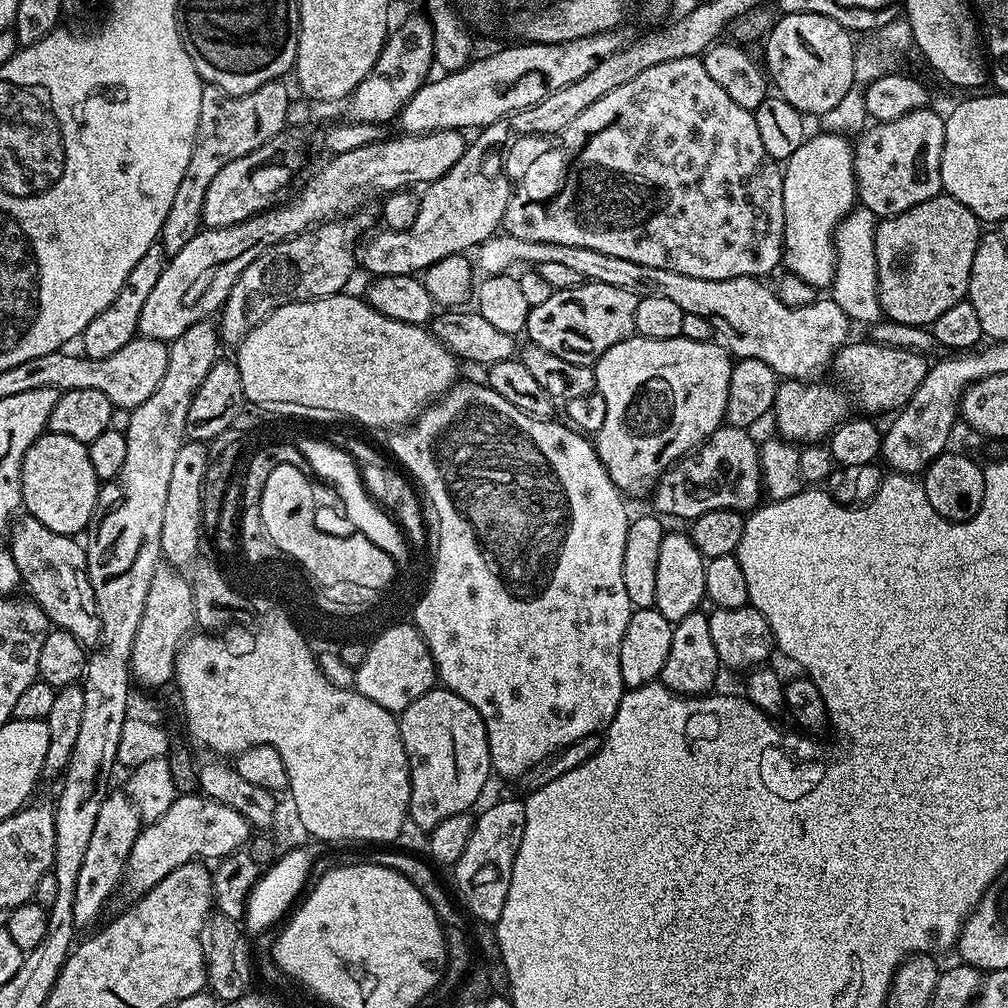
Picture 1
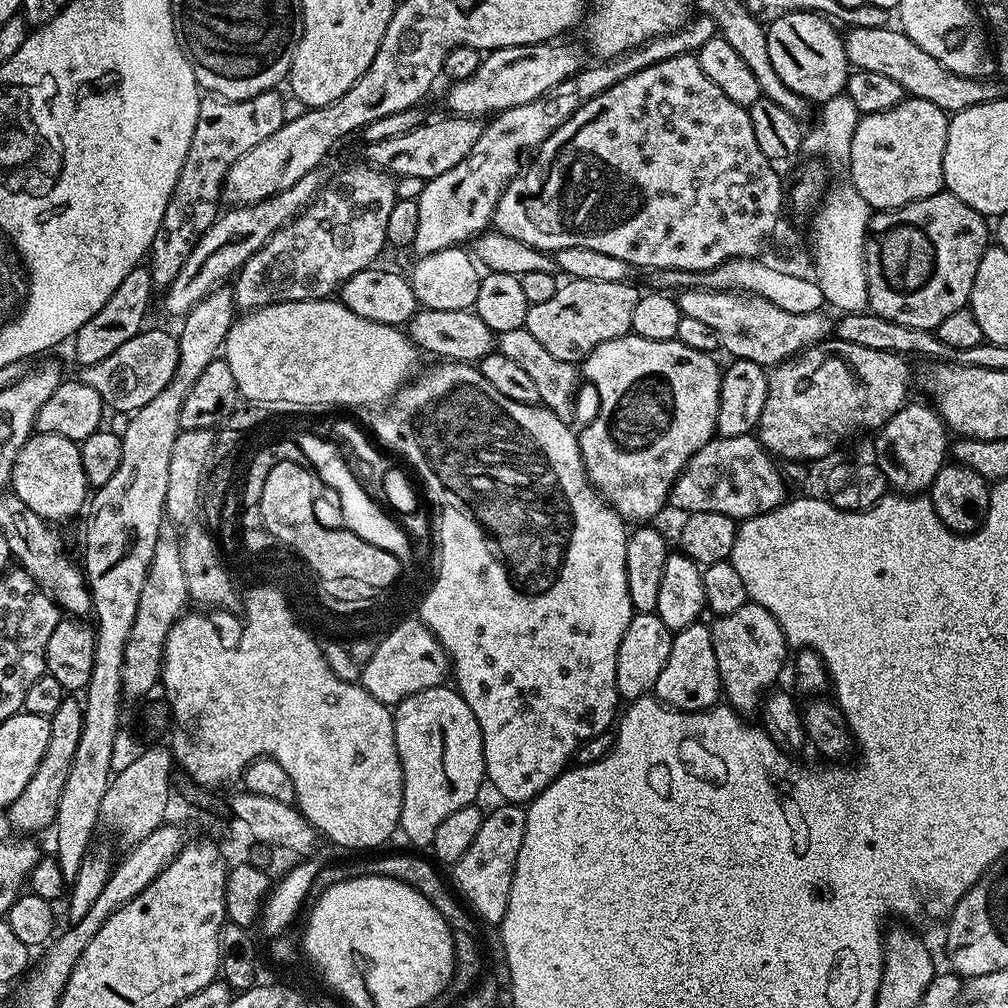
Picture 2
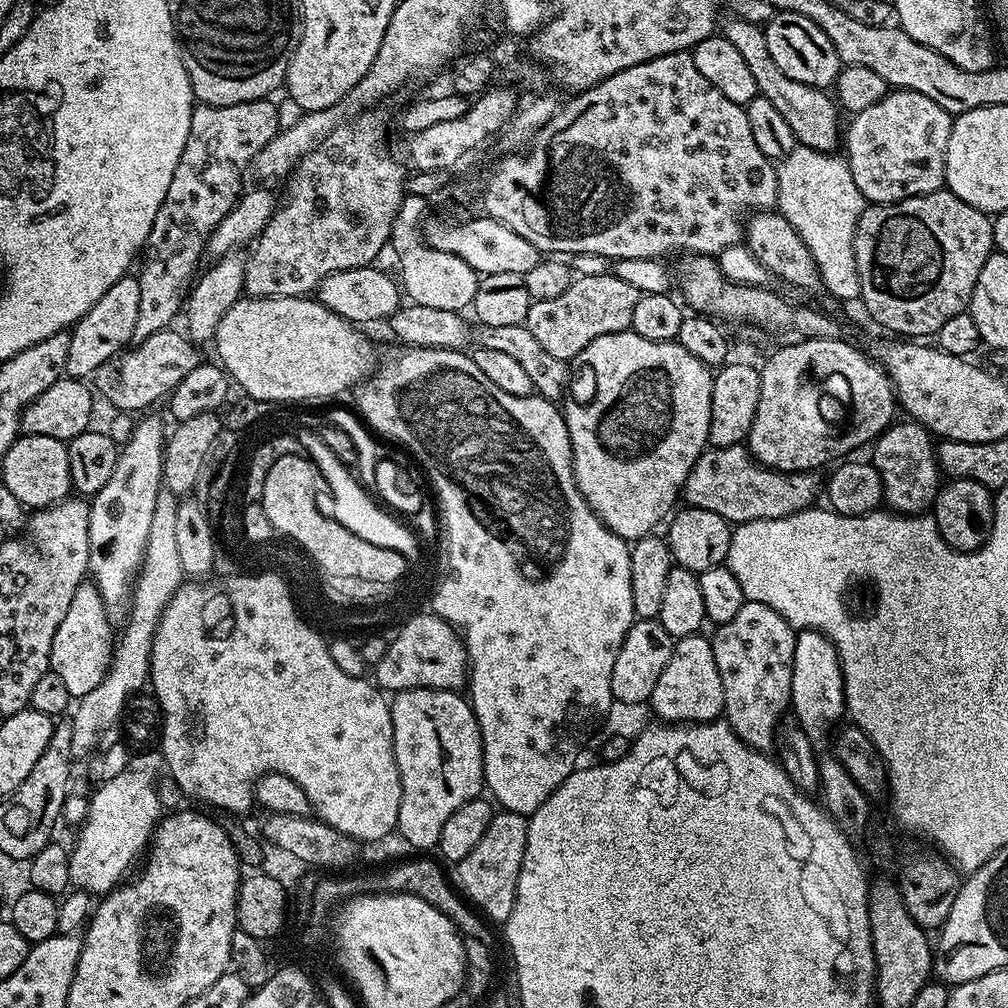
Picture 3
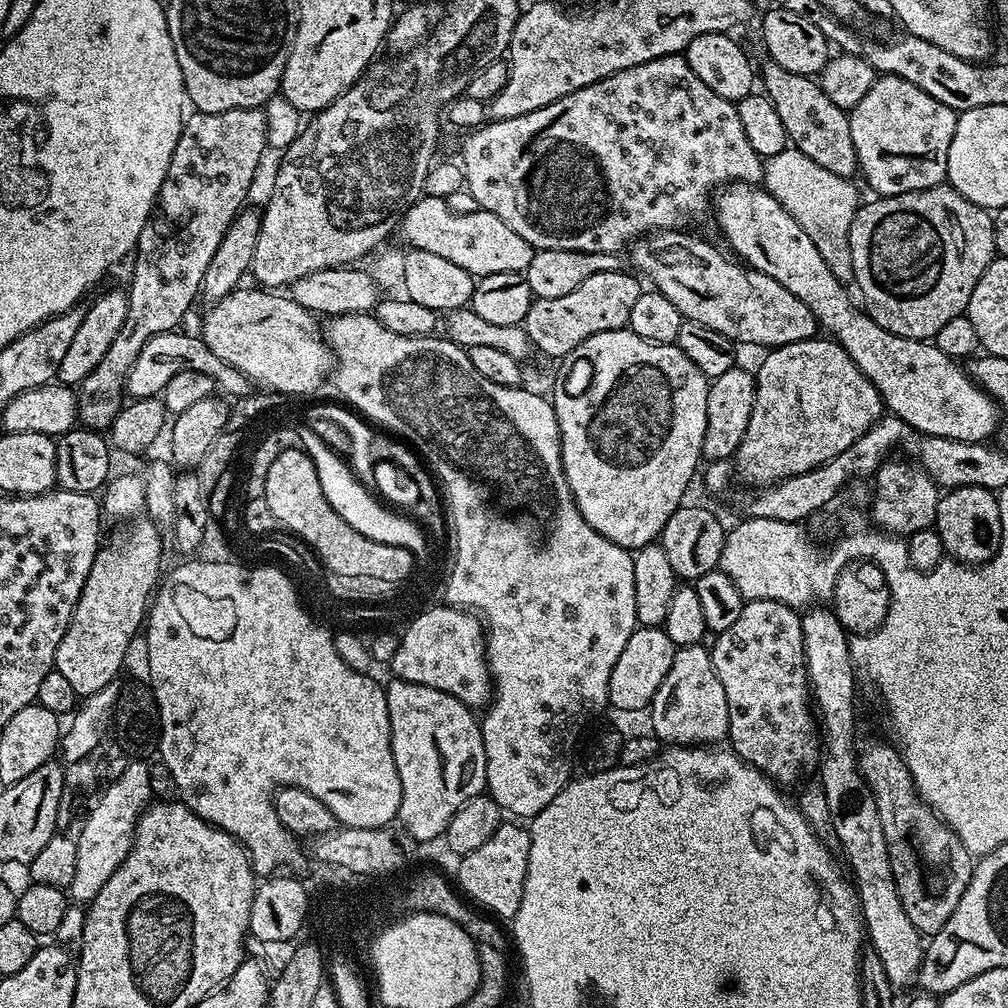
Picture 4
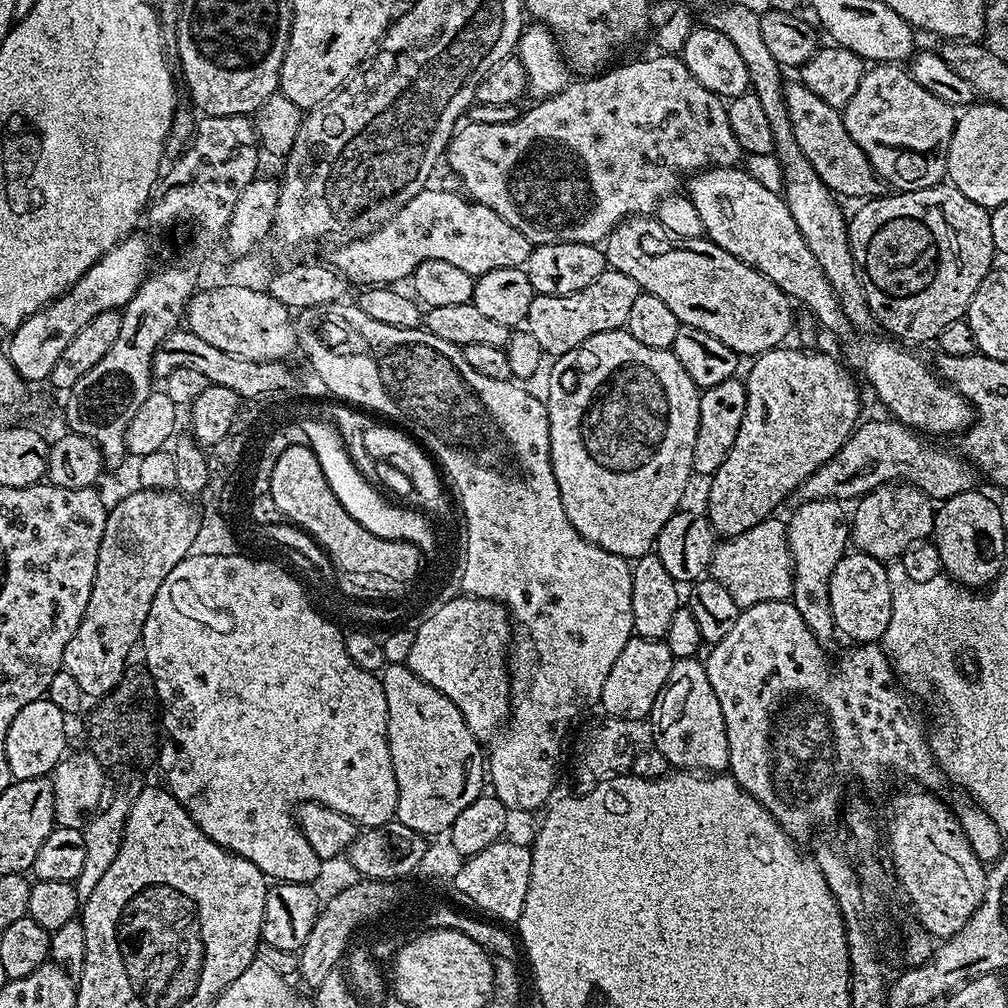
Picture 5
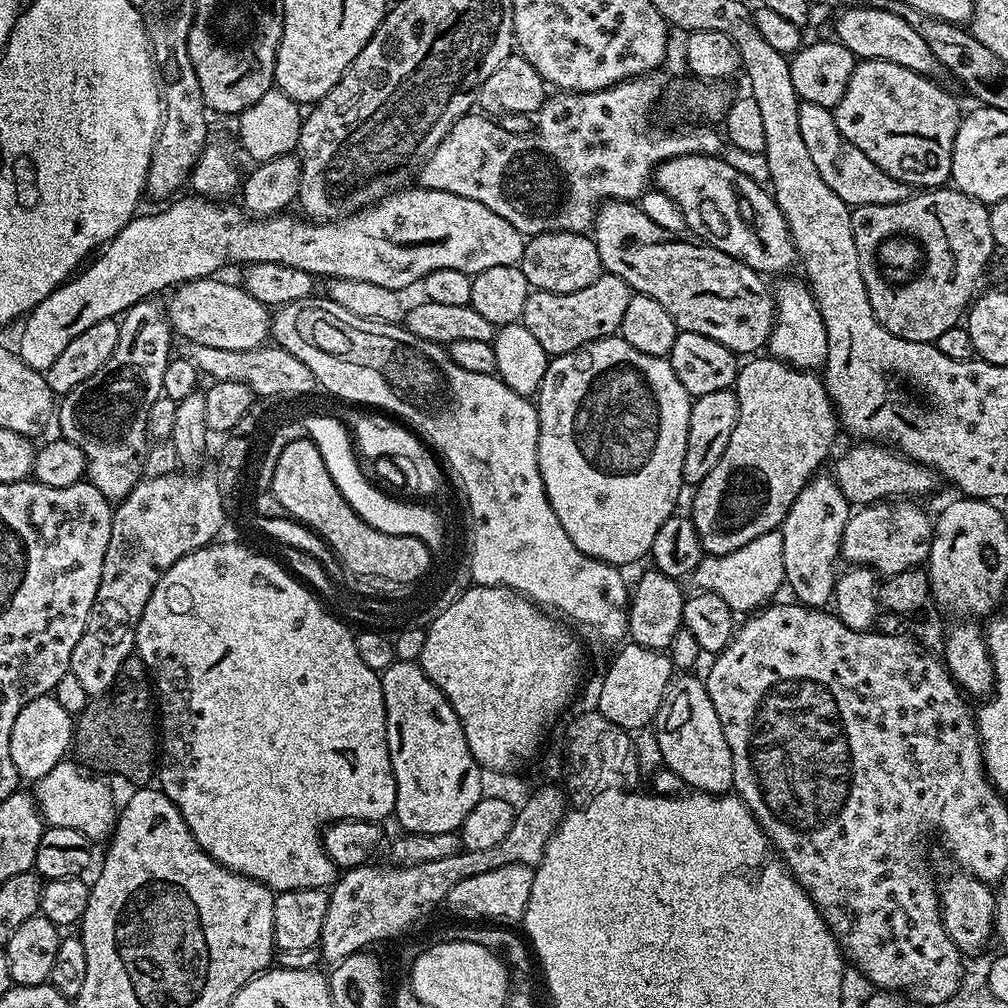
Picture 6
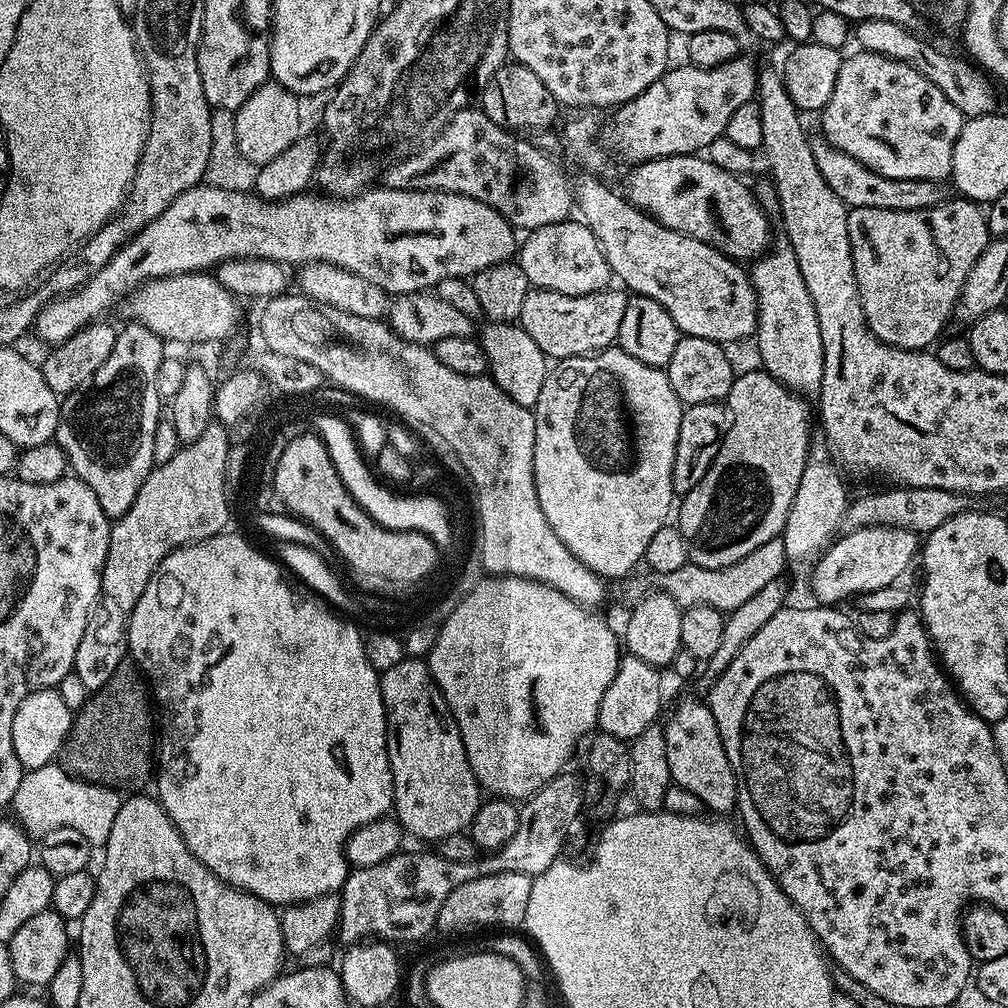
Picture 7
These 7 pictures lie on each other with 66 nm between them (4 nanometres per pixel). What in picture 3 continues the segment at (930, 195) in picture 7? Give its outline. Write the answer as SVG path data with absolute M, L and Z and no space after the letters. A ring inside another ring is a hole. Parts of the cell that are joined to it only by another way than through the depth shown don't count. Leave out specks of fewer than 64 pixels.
M739 18L726 20L722 24L722 35L737 48L738 54L742 54L750 74L754 74L757 93L770 98L770 103L782 113L782 118L786 118L790 130L794 130L797 145L835 153L842 144L842 124L839 124L841 113L837 101L823 88L806 86L806 82L794 82L794 78L786 78L786 74L778 70L774 58L770 58L770 50L766 50L766 34L761 25Z

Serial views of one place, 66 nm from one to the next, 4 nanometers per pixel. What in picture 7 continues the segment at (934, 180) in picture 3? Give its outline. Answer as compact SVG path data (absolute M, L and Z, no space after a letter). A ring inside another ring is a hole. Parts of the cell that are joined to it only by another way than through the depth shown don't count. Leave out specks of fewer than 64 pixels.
M877 52L857 53L840 61L834 94L819 117L824 139L886 178L947 181L964 113L914 66Z

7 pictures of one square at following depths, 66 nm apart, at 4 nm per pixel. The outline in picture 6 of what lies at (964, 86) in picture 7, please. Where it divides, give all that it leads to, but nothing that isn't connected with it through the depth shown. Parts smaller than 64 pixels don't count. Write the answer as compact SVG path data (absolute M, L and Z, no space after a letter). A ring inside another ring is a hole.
M861 6L859 8L845 8L836 20L835 39L840 41L846 50L850 50L860 60L885 60L898 62L898 66L906 66L906 70L914 70L918 74L931 77L932 72L941 71L940 63L934 58L930 46L915 32L914 26L902 22L896 14L888 10L878 10Z

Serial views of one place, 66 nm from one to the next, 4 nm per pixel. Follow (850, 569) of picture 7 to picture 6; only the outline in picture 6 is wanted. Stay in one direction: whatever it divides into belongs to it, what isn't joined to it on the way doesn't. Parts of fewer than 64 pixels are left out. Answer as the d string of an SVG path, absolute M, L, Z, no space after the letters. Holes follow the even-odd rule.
M900 498L895 502L877 502L857 507L849 515L846 530L842 534L842 542L840 543L841 557L845 561L848 559L847 563L849 565L870 568L884 578L896 576L908 568L923 565L928 559L928 551L932 545L934 520L931 515L928 517L916 504L919 503Z

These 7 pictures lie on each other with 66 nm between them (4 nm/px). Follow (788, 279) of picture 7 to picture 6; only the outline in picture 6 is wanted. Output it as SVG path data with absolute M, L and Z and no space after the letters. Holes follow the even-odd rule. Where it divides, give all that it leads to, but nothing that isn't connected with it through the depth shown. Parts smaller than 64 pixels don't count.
M784 280L774 288L776 318L766 345L767 355L780 360L791 368L805 370L823 369L828 357L829 340L826 338L825 322L821 311L803 281Z

